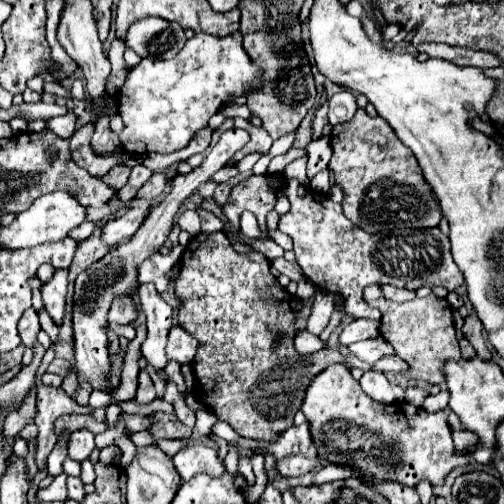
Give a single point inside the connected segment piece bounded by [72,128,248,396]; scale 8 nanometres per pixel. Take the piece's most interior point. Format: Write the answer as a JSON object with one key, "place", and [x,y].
{"place":[116,274]}

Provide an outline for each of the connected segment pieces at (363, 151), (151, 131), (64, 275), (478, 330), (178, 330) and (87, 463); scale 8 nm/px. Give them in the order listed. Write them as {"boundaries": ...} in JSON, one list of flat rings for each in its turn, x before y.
{"boundaries":[[[358,110,352,120,332,128,332,160,328,170,342,188,342,210,352,224,368,234,384,228,432,228,440,222,440,210,430,186,420,174,420,166,410,148,392,132,392,126,380,116,370,118,366,110]],[[200,32,194,34,172,60,144,58,138,66,128,70,126,82,118,94,118,114,124,122,124,128,120,132,122,150,128,154,170,154,174,150,186,148,192,136,208,126,208,118,216,114,218,108,224,106,232,94,248,94,250,90,260,86,260,76,262,70,258,72,256,66,252,66,248,54,242,48,240,32,232,32,232,36,226,38]],[[66,268,54,270,54,276,48,282,44,282,44,286,42,286,42,300,46,304,48,314,54,318,56,324,60,324,62,316,64,316,66,286,68,286,68,270]],[[472,312,466,320,464,320,464,326,462,326,462,332,464,336,472,342,472,346,476,348,476,354,484,360,490,360,490,352,484,344,484,338,482,338,482,324,480,324,480,318,476,316,476,312]],[[174,326,172,332,168,332,168,358,176,360,180,364,188,364,190,360,194,360,196,352,200,348,200,342,186,332,182,326]],[[90,456,81,463,80,478,84,484,92,484,95,480,95,471]]]}

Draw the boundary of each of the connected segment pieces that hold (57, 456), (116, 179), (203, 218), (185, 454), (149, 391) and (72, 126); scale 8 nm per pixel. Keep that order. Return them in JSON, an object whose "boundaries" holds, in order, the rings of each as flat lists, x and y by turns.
{"boundaries":[[[56,446,48,458,48,474,52,476,58,476,62,472,62,462,66,458,66,450,64,446]],[[118,164,118,166,114,166,102,180,104,180,108,186,112,186,112,188,122,188,122,186,128,182,130,172,132,172,132,168]],[[196,208,196,212,198,212,198,216,200,216,200,228,202,228,202,232,218,232,218,230,222,230,222,220,216,216,216,214,212,214,212,212,208,212,208,210,204,210,204,208]],[[192,444,182,448,176,456,172,456,172,462,182,482,188,482,198,472,204,472,208,476,222,476,226,472,224,464,216,456,216,450,204,444]],[[140,370,140,376,138,376,138,392,136,392,136,402,138,402,138,404,150,404,154,398,156,398,154,384,152,384,150,376,146,374,146,370]],[[68,110,64,116,56,116,48,120,48,130,52,130,54,134,62,136,62,138,70,138,72,132,76,130,76,116,72,110]]]}

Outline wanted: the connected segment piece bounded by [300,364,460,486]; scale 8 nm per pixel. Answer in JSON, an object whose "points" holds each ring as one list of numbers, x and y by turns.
{"points":[[332,364,312,380,304,392,300,410,310,422,320,458,336,464,352,464,378,480,414,486,418,480,428,478,432,484,442,484,444,476,460,466,460,456,454,456,452,430,448,426,450,408,428,414,406,402,380,404,360,388,344,364]]}

